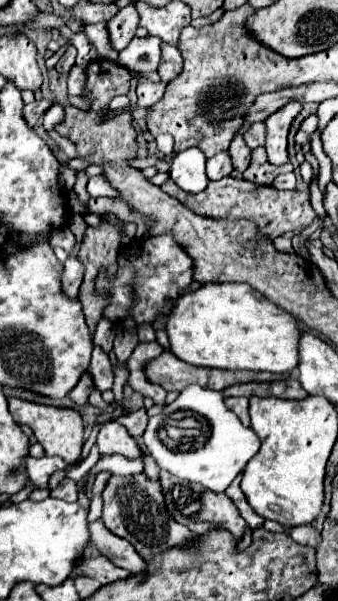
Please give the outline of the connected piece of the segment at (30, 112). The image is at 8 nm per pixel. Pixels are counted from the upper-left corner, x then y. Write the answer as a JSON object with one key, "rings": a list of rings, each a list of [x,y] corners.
{"rings":[[[40,99],[40,101],[34,101],[34,103],[24,105],[22,113],[24,113],[24,119],[28,121],[28,125],[34,127],[34,125],[38,123],[38,117],[40,117],[50,105],[52,105],[52,101],[48,101],[48,99]]]}

